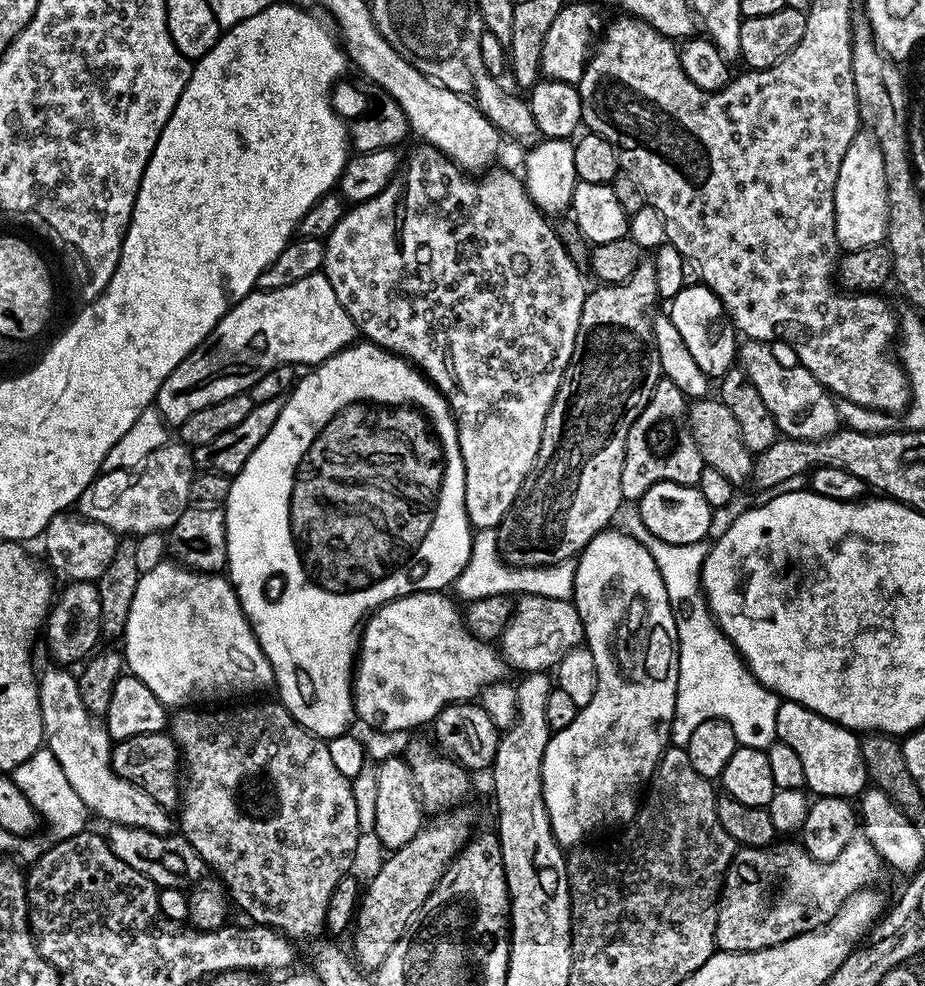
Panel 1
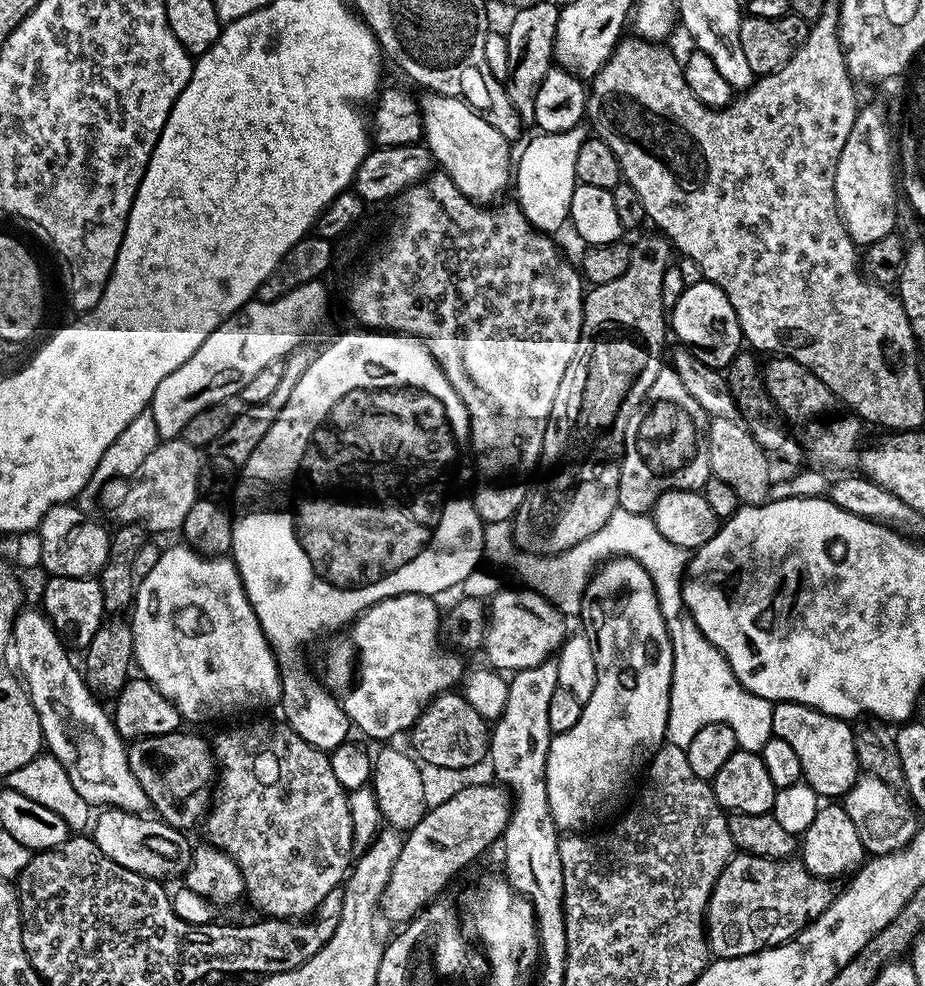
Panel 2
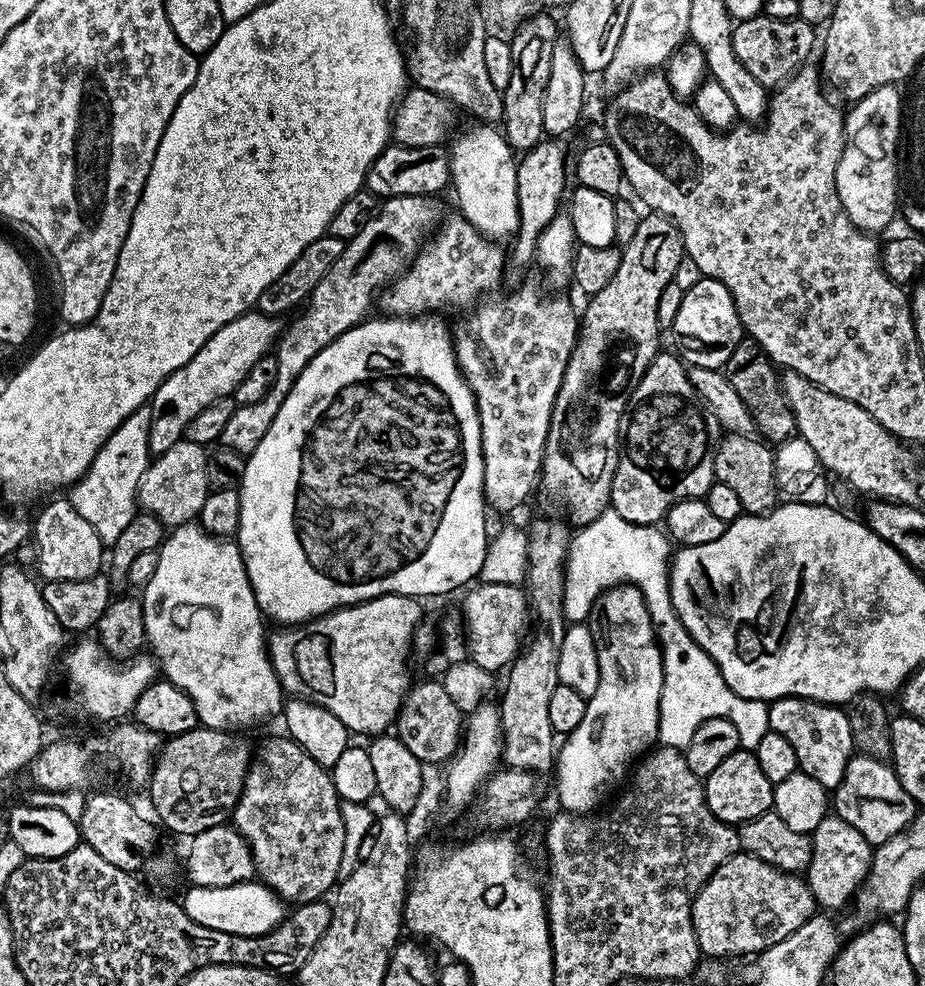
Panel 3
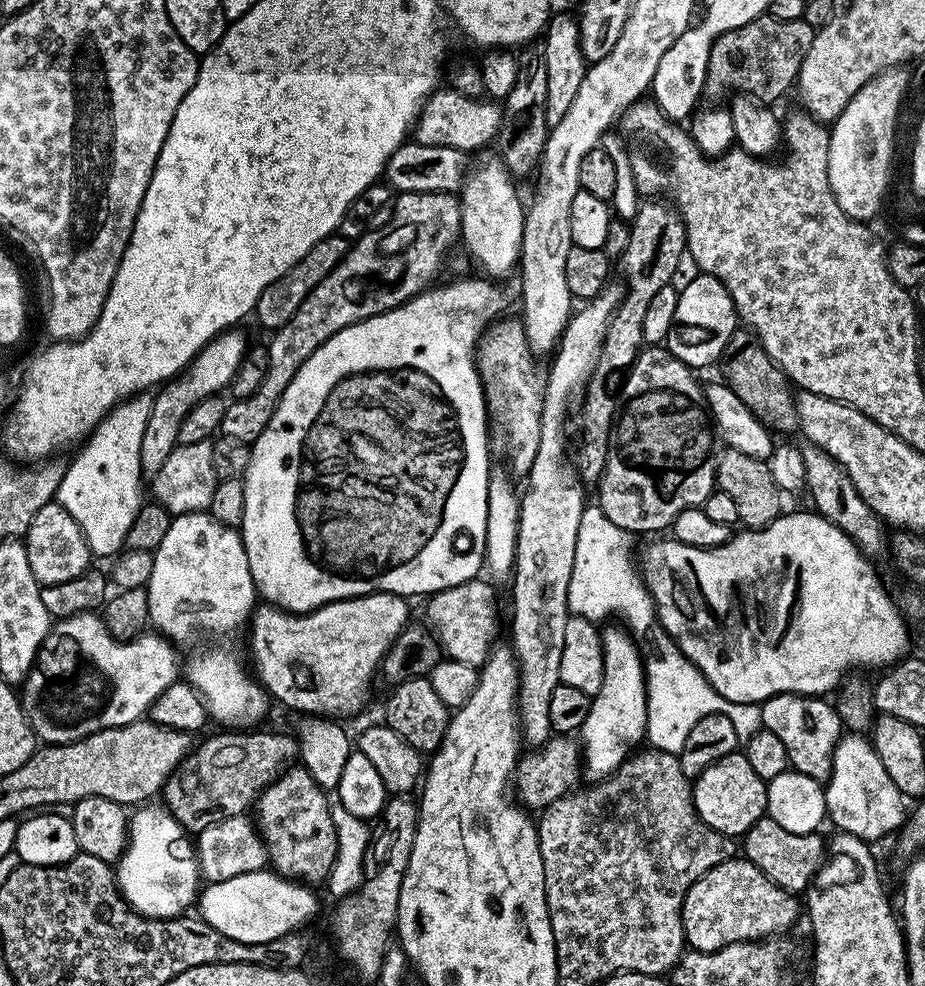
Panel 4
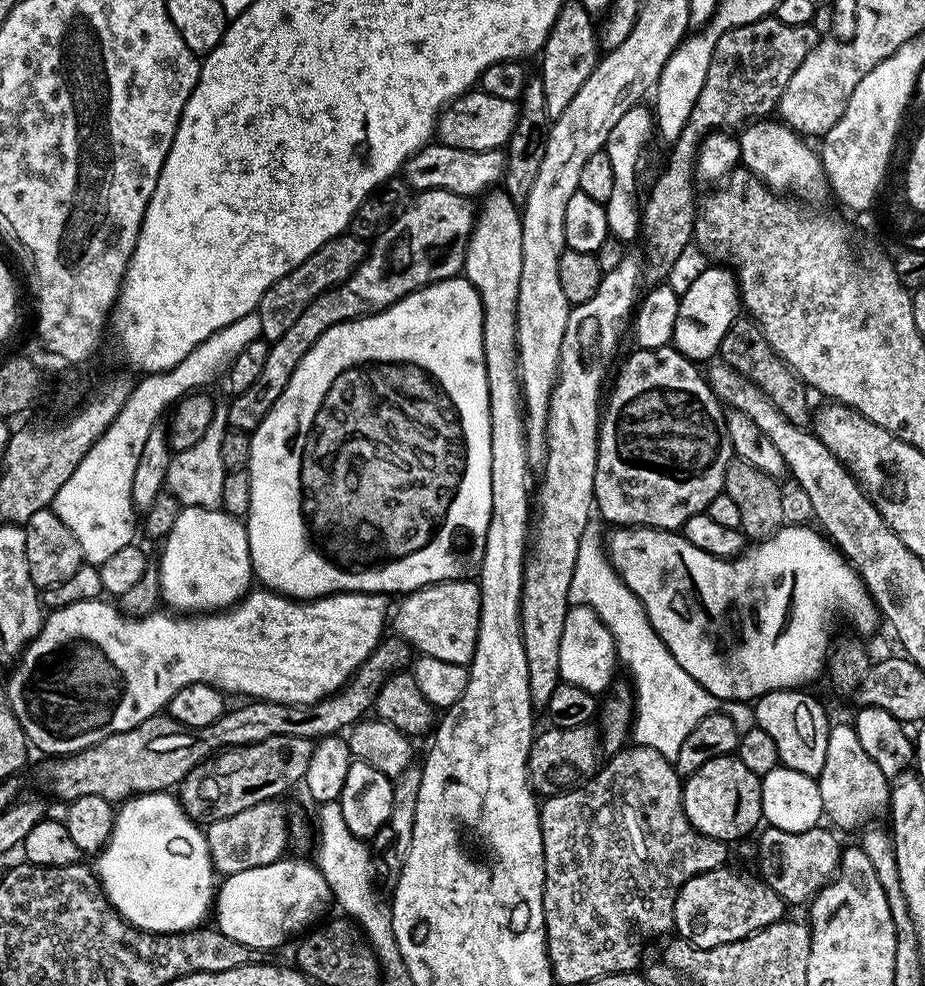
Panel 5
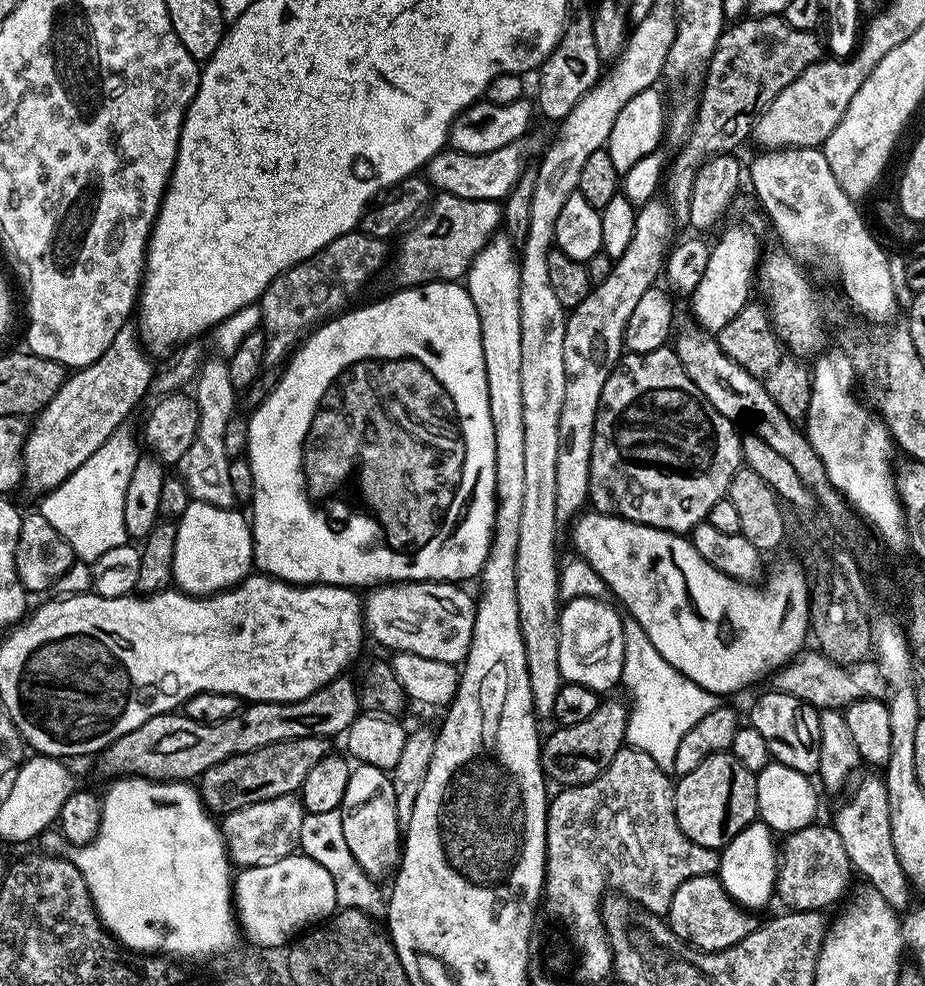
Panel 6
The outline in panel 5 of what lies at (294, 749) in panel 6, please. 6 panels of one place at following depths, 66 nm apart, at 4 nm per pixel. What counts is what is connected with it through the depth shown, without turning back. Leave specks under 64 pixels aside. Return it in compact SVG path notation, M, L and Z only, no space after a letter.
M279 736L209 756L194 766L194 770L190 770L178 785L180 804L187 816L197 824L207 826L215 820L242 814L242 810L250 810L250 806L283 797L283 792L303 781L306 766L310 766L312 745L313 741L306 738Z

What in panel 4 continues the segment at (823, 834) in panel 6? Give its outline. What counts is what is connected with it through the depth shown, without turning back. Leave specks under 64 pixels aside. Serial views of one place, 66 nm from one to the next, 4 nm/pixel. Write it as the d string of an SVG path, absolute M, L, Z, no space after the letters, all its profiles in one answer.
M766 814L744 833L742 852L751 864L758 866L758 870L766 874L766 878L770 878L770 882L774 882L774 886L793 894L800 894L811 884L812 877L826 859L826 840L825 837L820 837L820 834L792 834L778 826L778 823Z

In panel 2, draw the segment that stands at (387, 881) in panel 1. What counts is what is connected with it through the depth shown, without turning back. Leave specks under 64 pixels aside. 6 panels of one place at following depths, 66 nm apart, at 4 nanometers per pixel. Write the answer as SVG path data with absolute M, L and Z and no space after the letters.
M499 782L492 784L468 784L465 788L457 790L453 796L445 798L441 804L436 804L427 809L418 826L407 829L404 836L402 854L394 862L394 870L390 870L390 882L386 882L384 893L380 899L380 912L388 915L396 923L403 925L413 916L424 911L429 904L437 899L436 896L471 860L476 860L492 843L499 841L504 835L506 826L512 817L514 797Z

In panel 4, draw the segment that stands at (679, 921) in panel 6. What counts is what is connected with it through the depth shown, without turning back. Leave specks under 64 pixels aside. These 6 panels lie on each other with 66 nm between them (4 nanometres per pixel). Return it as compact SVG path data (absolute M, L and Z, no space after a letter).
M733 858L714 866L698 882L690 886L690 890L684 899L682 906L682 926L684 927L684 939L689 949L697 952L713 952L722 946L737 944L743 940L763 940L765 938L776 938L791 926L796 920L796 915L801 915L802 904L795 895L770 882L758 866L751 864L746 858Z

